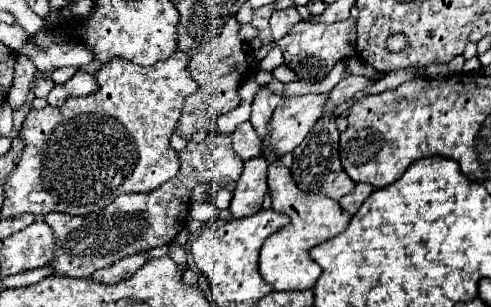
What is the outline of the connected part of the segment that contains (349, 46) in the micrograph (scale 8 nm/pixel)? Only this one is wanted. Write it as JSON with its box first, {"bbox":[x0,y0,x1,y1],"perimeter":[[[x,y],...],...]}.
{"bbox":[278,17,356,83],"perimeter":[[[350,17],[346,21],[338,23],[310,23],[310,21],[298,21],[290,33],[286,33],[278,45],[284,53],[286,65],[298,75],[300,81],[318,83],[326,79],[326,75],[332,71],[334,63],[350,57],[354,53],[356,43],[356,19]]]}

